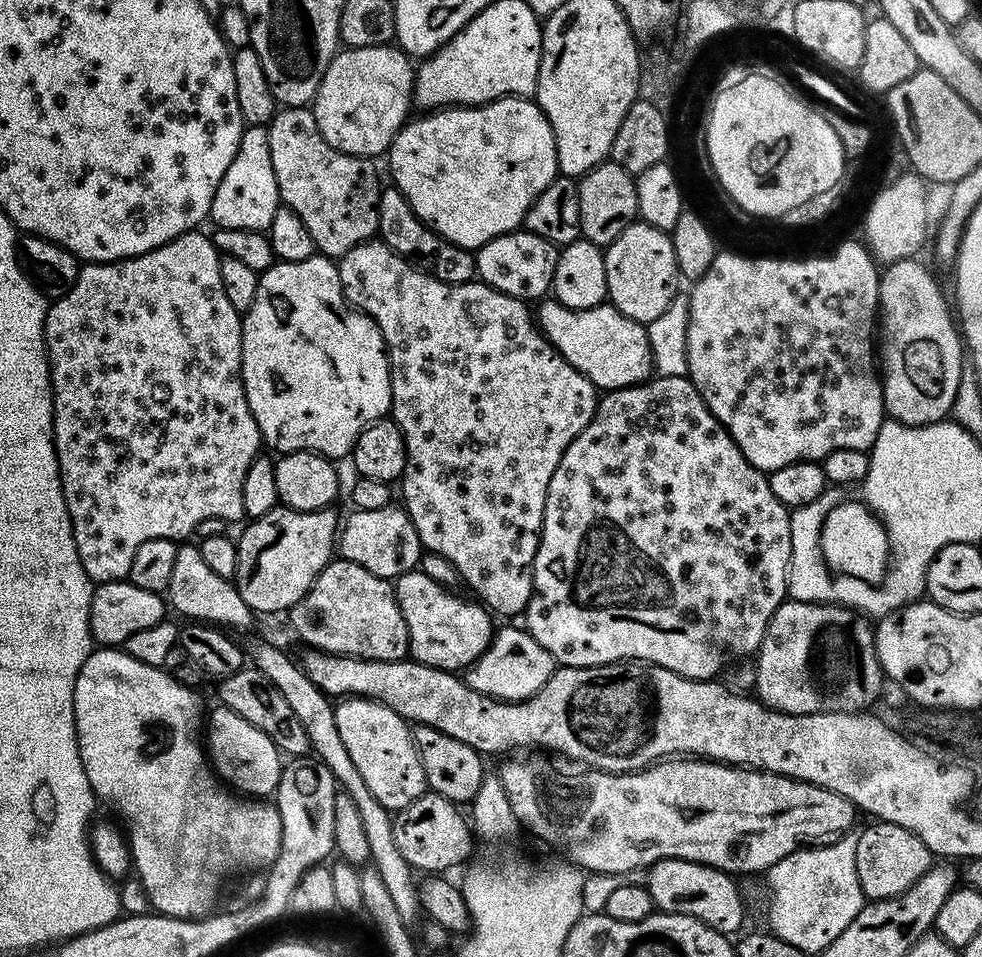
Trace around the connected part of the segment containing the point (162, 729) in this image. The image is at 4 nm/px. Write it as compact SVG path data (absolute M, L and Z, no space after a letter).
M100 646L88 655L86 662L82 662L82 670L78 670L72 701L74 702L74 718L76 719L76 741L82 758L82 766L86 770L86 778L90 778L93 793L103 803L105 800L128 823L126 841L130 849L130 860L134 865L134 872L136 868L141 882L144 883L145 890L148 891L149 898L152 899L153 906L151 907L157 913L186 920L197 920L207 916L217 907L217 905L215 906L216 899L220 896L220 887L223 886L227 876L236 876L239 872L248 872L251 868L262 867L263 864L264 867L271 865L272 861L280 855L282 822L275 803L265 802L260 798L241 798L235 791L229 790L221 783L215 771L210 767L206 748L202 743L200 700L186 685L179 684L168 673L168 670L146 666L146 662L138 662L138 658L134 658L119 647Z

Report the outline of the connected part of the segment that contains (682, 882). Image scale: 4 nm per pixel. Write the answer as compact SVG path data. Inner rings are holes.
M657 860L647 869L646 887L653 905L659 911L671 912L673 916L693 916L706 926L725 934L733 934L744 924L744 902L740 898L740 888L729 873L711 868L705 864L695 864L689 860Z

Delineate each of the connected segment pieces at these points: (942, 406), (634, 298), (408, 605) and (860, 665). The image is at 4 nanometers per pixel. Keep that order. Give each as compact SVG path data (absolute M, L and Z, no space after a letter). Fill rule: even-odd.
M916 258L900 260L883 269L878 309L878 368L884 386L884 411L891 419L912 428L939 424L951 413L954 394L958 394L962 362L966 358L953 309L949 301L948 304L944 301L944 292L936 285L935 278L920 262Z
M643 222L629 224L612 244L603 249L606 262L607 299L610 304L626 318L647 325L666 306L670 306L673 296L677 295L676 280L681 279L674 258L674 246L669 233L658 230Z
M413 570L396 577L394 587L402 618L406 618L411 659L426 666L459 673L460 668L467 669L487 650L493 639L494 627L493 617L483 604L455 596L451 587L438 583L423 570Z
M785 599L784 603L774 610L770 622L766 626L766 634L760 643L759 652L755 653L754 663L756 665L755 695L761 704L769 705L777 712L789 712L790 714L814 714L815 712L859 712L868 710L881 699L880 687L886 684L884 668L880 665L880 659L876 653L876 634L873 625L867 615L861 614L853 609L846 608L842 604L808 604L805 600Z

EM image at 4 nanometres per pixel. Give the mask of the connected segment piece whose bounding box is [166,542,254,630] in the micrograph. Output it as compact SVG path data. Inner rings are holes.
M184 542L177 547L174 558L174 571L170 573L170 586L166 593L167 603L176 612L181 612L192 622L203 622L209 626L223 626L225 629L248 628L254 619L251 608L242 602L232 580L222 578L202 562L202 554L195 543ZM225 624L225 625L224 625Z

